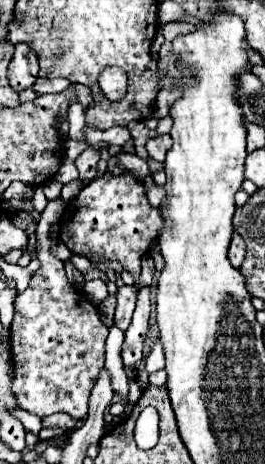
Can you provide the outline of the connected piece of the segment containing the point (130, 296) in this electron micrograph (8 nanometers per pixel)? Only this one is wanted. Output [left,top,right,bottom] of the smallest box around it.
[115,287,137,331]

